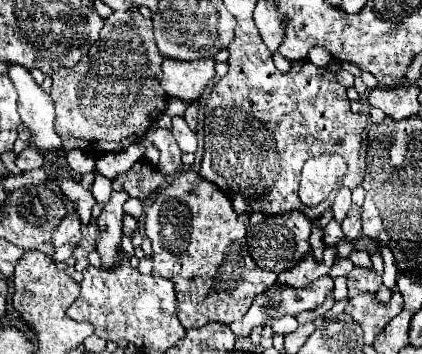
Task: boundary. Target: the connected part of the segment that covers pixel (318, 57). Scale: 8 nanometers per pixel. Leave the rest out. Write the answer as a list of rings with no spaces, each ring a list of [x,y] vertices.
[[[316,46],[316,48],[310,50],[308,60],[310,60],[314,66],[324,68],[324,66],[328,66],[328,60],[332,60],[332,54],[330,54],[326,48],[318,48],[318,46]]]

